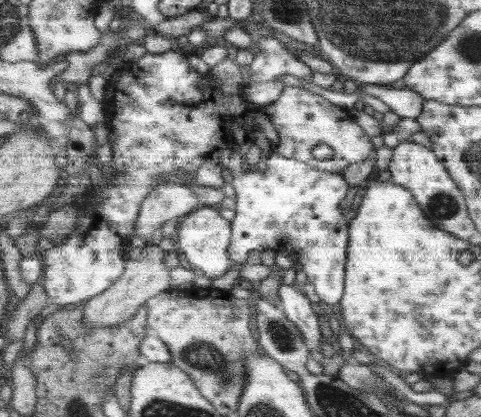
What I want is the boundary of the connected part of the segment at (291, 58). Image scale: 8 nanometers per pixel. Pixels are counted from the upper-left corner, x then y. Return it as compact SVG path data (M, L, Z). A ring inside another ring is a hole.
M273 35L262 37L255 46L254 53L250 64L250 83L272 81L282 74L291 74L306 81L312 78L310 67L296 53L289 52Z

